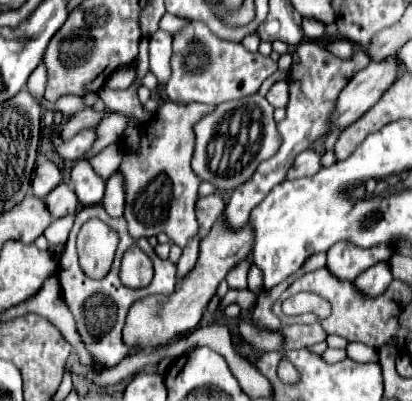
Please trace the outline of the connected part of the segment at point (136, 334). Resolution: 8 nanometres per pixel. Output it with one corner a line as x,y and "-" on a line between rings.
224,214
216,220
216,226
212,226
212,230
208,232
208,236
202,238
200,242
200,252
202,252
202,260
198,258
198,264
194,266
192,274
188,274
186,278
176,282
176,290
174,294
170,294
168,298
162,296
148,296
144,300
138,300
126,318
126,326
124,326
124,342
138,344
138,346
156,346
162,342
168,342
170,338
174,338
176,334
186,334
192,332
194,326
200,322
204,308
208,306
208,302
212,300
212,296
216,294
216,288
222,280
226,280
226,274
240,264
242,260
246,260
252,252
254,246
254,236
252,236
252,226
244,226
240,230
230,230

